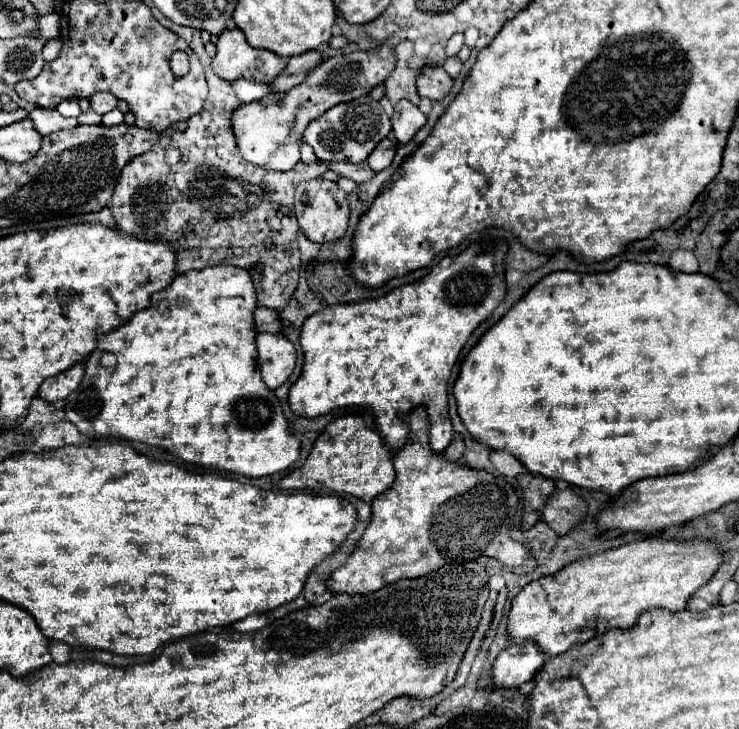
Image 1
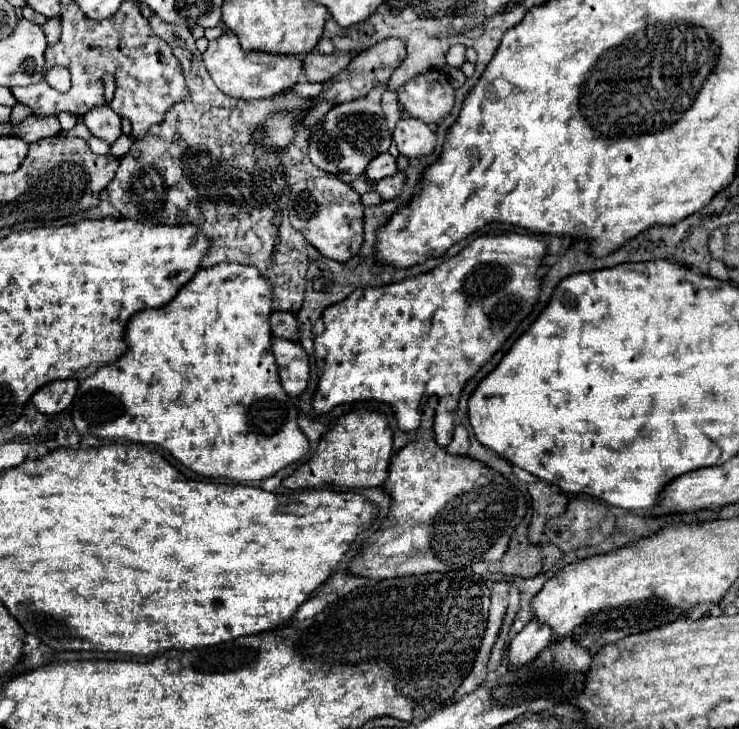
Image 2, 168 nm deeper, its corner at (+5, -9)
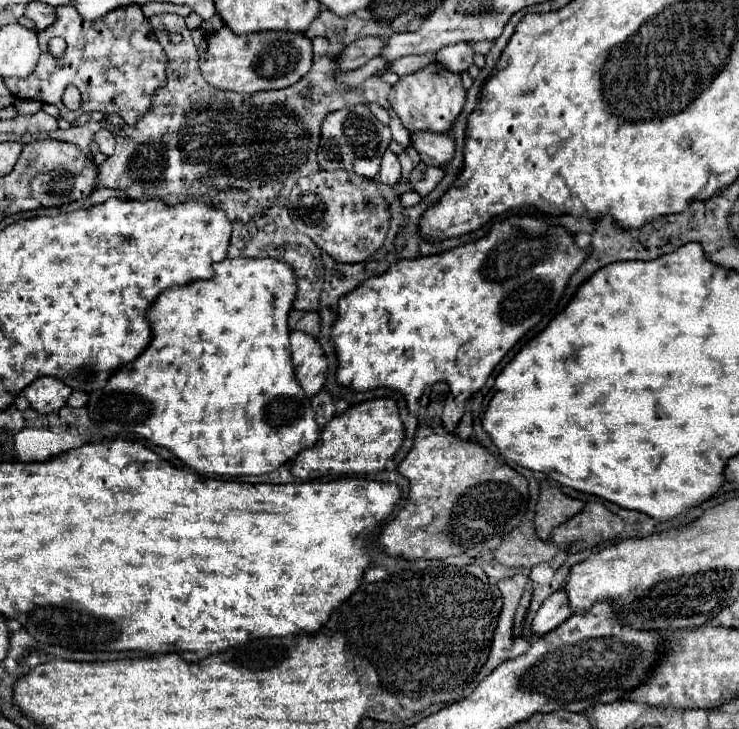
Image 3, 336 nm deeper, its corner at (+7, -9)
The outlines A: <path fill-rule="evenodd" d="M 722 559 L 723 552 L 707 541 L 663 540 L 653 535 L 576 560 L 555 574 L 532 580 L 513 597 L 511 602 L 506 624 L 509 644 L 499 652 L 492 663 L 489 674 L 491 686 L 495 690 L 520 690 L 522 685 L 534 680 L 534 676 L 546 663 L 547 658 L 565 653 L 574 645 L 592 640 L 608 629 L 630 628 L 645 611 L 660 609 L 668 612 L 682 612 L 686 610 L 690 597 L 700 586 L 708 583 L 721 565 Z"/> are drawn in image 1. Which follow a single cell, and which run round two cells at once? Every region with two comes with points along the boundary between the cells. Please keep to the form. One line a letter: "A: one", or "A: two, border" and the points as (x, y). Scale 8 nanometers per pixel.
A: two, border (509, 643), (532, 642), (547, 657)

